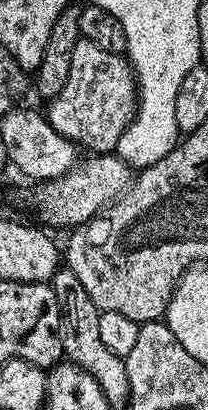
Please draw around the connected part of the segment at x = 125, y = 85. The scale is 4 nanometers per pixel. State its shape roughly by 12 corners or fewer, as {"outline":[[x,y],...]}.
{"outline":[[82,37],[47,104],[63,139],[112,153],[136,115],[127,58]]}

